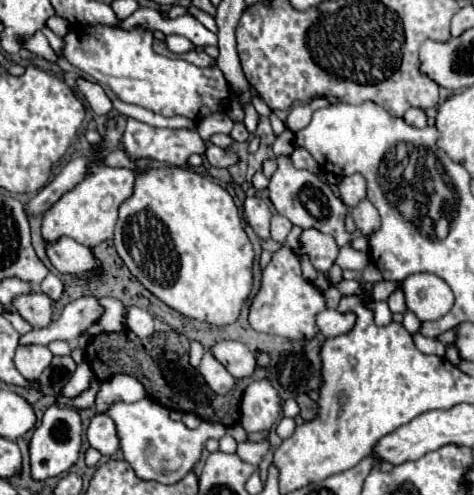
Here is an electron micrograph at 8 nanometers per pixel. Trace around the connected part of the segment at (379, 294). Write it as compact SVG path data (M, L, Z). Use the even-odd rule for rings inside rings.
M380 281L374 285L372 289L372 295L376 297L376 301L386 301L388 295L396 289L396 283L390 283L390 281Z

